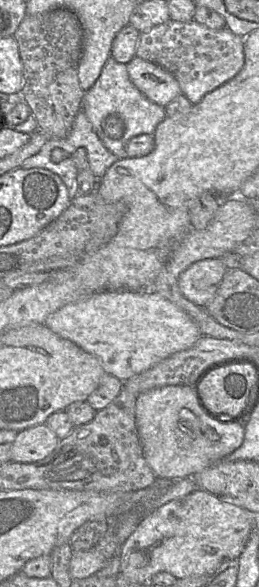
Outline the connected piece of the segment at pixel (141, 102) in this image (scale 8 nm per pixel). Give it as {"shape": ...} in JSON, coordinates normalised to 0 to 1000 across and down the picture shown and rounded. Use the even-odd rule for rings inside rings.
{"shape":[[[432,95],[413,101],[363,145],[324,158],[313,187],[398,247],[456,271],[494,267],[483,245],[498,237],[544,228],[591,230],[610,211],[641,201],[637,182],[575,170],[502,136],[486,109],[452,106]],[[421,196],[452,196],[475,204],[479,225],[459,237],[413,232],[394,218]]]}

